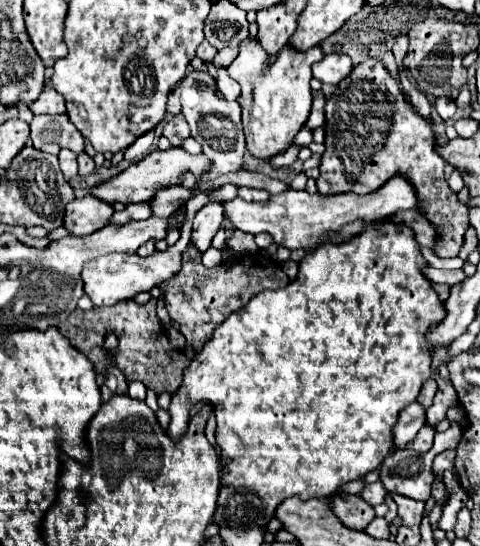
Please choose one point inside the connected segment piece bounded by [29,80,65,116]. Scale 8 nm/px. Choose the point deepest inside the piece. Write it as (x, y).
(49, 102)

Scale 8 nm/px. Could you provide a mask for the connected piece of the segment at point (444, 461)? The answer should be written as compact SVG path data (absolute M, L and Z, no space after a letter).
M447 449L438 454L433 460L433 472L440 478L446 470L454 468L454 459L456 456L455 450Z

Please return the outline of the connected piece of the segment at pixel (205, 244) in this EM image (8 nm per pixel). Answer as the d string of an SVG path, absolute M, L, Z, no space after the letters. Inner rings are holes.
M211 202L205 208L201 208L193 220L191 246L195 246L199 252L205 252L211 246L211 240L217 234L221 222L223 222L221 202Z

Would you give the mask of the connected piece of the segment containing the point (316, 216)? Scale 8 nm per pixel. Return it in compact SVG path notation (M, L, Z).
M395 176L387 184L383 184L373 194L335 194L335 196L323 196L323 194L307 194L305 190L285 190L281 194L269 196L267 202L245 202L243 198L233 198L225 202L225 218L231 222L231 228L243 230L249 234L269 234L275 244L287 246L291 250L305 248L313 250L319 244L319 238L325 236L329 230L339 230L339 226L355 222L355 220L377 220L387 218L397 210L409 210L419 208L415 188L403 178Z

